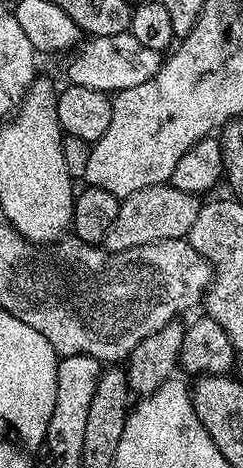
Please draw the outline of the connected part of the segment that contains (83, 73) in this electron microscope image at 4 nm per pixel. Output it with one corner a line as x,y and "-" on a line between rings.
129,32
117,36
88,37
68,58
71,59
67,62
66,81
70,85
93,88
108,96
143,86
145,80
153,80
165,61
160,51
145,48
138,40
133,40

